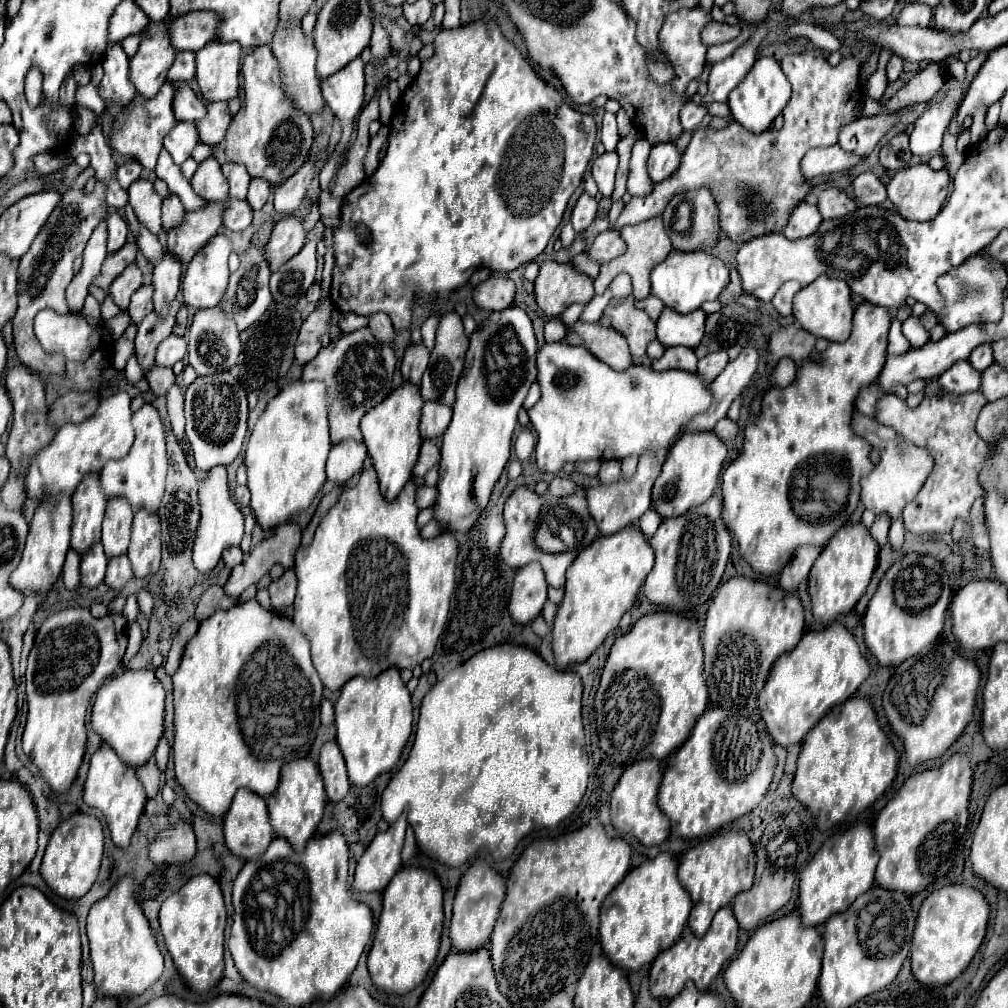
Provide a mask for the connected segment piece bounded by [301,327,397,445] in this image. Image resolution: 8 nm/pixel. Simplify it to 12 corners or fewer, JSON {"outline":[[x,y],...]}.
{"outline":[[363,327],[321,347],[301,381],[327,385],[331,443],[391,391],[395,353]]}

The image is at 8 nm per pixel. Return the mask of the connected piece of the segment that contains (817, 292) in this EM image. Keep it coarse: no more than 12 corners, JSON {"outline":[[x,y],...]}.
{"outline":[[819,277],[793,301],[803,329],[847,341],[853,305],[847,281]]}

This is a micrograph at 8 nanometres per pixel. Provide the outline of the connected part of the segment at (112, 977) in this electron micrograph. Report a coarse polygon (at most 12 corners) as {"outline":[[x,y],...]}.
{"outline":[[119,883],[87,915],[101,997],[163,973],[149,921]]}

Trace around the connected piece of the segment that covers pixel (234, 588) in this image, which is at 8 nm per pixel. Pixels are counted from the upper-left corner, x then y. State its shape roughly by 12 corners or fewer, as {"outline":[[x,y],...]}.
{"outline":[[285,523],[257,543],[225,583],[241,595],[275,563],[293,569],[301,543],[297,523]]}

